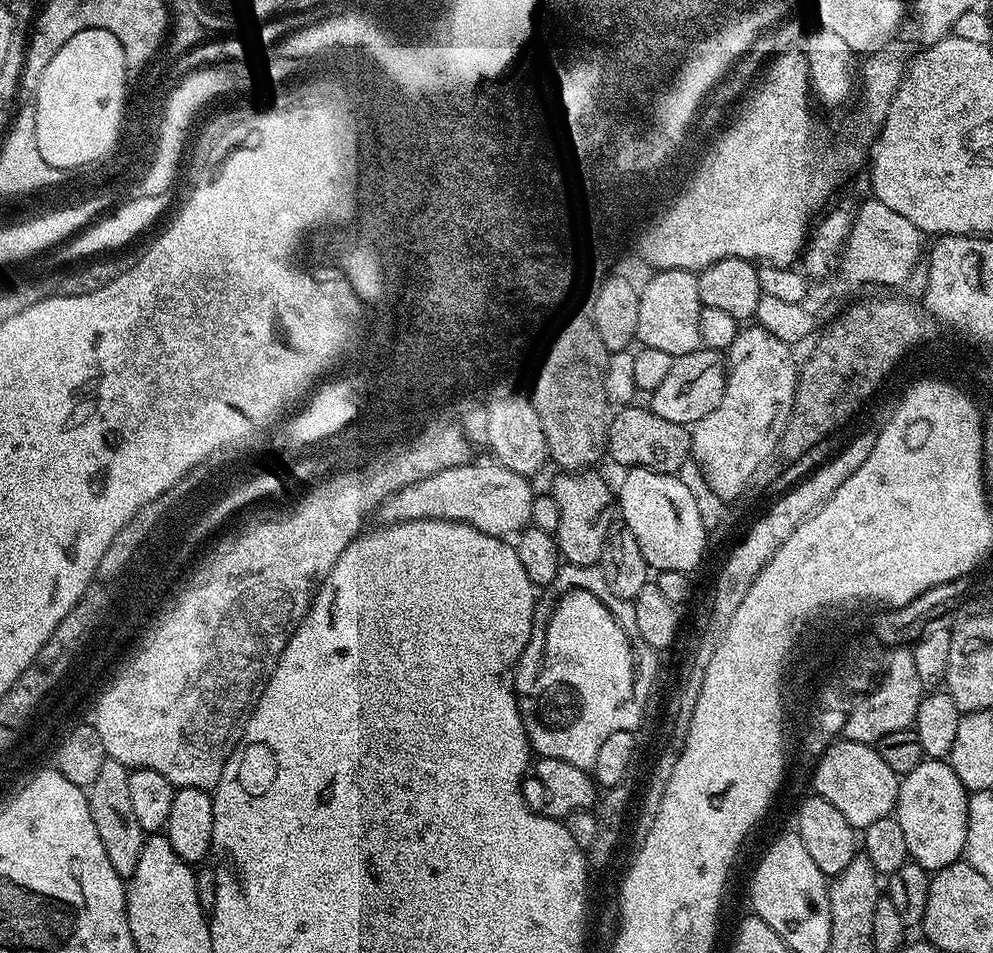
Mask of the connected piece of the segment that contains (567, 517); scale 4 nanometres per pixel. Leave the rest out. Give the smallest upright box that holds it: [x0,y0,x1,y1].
[550,470,614,567]

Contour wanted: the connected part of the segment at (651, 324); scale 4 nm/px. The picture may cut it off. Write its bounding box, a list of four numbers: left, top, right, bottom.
[636,268,701,357]

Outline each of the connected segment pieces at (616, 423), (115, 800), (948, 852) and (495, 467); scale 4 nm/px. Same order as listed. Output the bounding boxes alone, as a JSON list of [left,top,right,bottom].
[[606,406,692,473],[86,758,146,878],[894,758,969,873],[378,462,536,538]]

